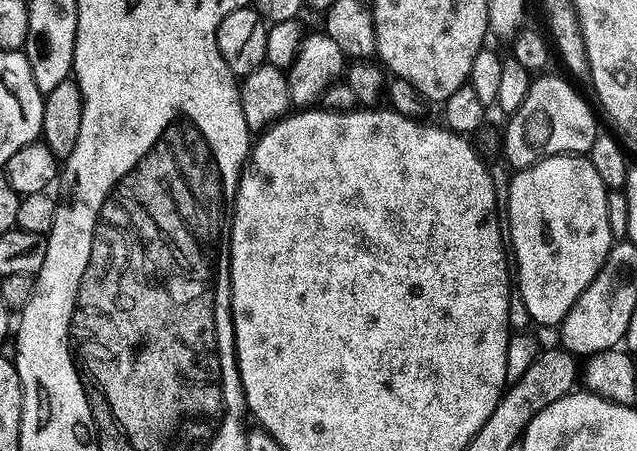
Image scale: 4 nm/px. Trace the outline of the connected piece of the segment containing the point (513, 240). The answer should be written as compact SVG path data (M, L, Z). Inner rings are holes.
M556 154L528 166L526 170L518 170L512 176L507 238L515 259L515 290L526 304L533 324L557 328L564 323L581 292L589 287L591 280L595 280L603 260L607 260L607 250L613 247L615 239L611 228L606 226L609 190L588 157L576 154Z

